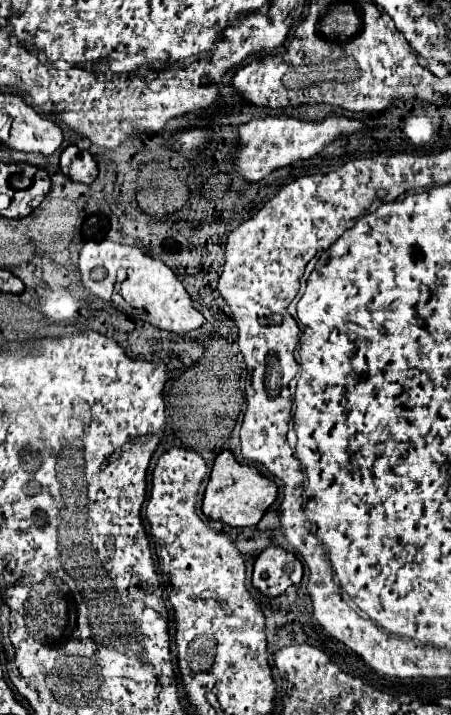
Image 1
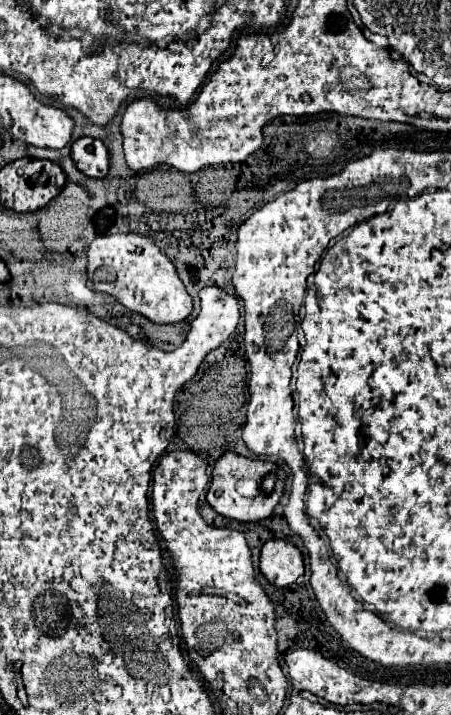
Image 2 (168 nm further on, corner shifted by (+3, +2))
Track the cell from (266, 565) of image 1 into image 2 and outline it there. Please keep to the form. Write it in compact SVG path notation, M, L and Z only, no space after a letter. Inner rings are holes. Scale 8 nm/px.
M270 539L262 547L260 571L272 585L288 587L304 573L302 553L290 541Z

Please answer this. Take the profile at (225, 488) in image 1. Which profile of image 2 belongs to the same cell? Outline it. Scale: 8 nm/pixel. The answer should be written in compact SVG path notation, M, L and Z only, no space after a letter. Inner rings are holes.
M224 453L214 469L212 469L212 483L210 483L210 489L208 489L208 495L206 495L206 501L212 505L212 509L224 517L230 517L230 519L236 519L236 521L262 521L266 517L272 515L274 507L278 505L278 499L284 491L284 477L282 477L282 471L278 469L276 463L272 461L264 461L264 459L250 459L250 457L242 457L238 453ZM268 473L276 473L280 477L274 493L270 493L268 497L260 491L260 481L264 475Z

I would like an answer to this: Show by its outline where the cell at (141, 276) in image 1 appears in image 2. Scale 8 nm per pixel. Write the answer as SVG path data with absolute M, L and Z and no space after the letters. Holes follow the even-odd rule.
M126 233L96 237L88 249L88 287L114 295L124 307L154 323L178 323L192 313L192 297L186 293L176 267L154 239Z

